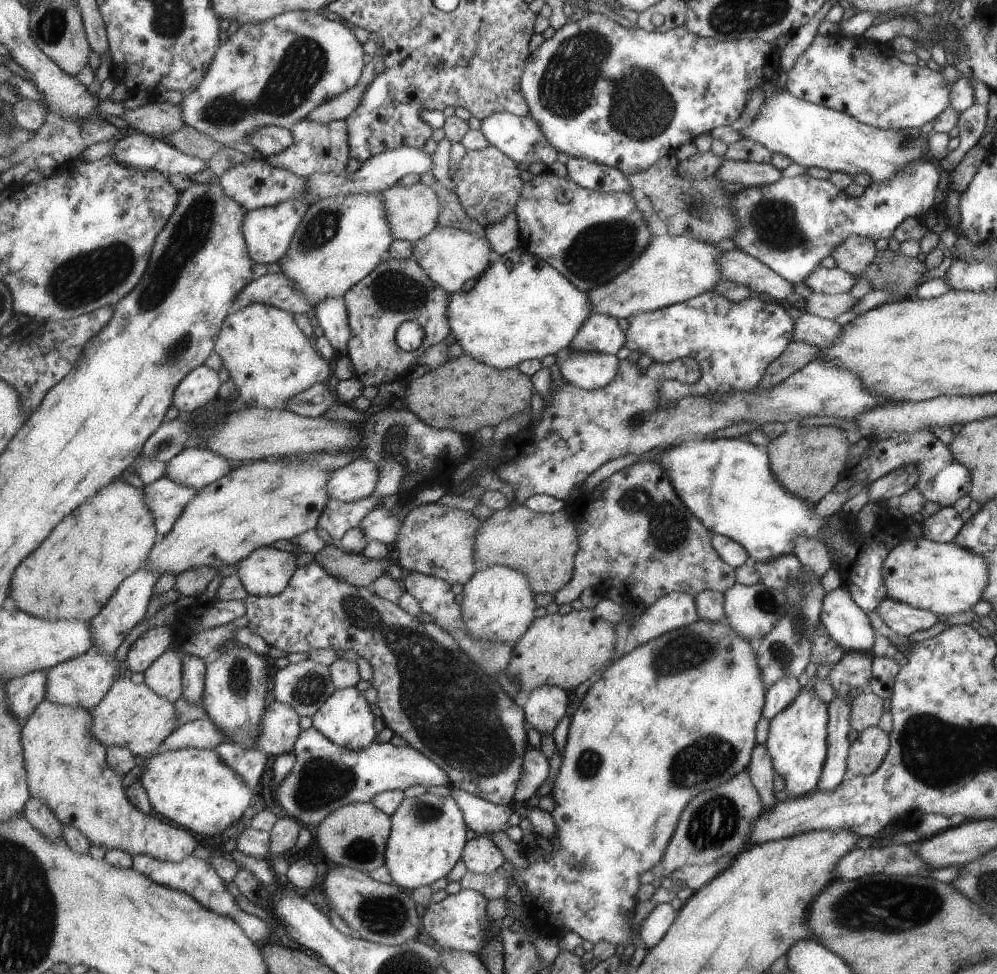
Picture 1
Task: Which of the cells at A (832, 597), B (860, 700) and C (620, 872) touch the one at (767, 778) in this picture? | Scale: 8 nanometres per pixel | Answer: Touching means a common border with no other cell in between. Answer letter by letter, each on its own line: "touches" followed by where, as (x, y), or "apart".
A: apart
B: apart
C: touches (749, 756)

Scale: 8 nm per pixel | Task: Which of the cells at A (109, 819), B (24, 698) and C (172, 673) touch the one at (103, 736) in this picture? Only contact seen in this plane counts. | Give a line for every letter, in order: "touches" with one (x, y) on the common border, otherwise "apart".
A: touches (94, 733)
B: apart
C: touches (158, 693)

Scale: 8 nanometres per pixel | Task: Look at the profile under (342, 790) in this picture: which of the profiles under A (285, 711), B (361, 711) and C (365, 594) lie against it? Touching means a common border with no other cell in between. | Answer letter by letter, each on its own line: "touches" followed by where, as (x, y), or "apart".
A: touches (296, 741)
B: touches (336, 743)
C: touches (433, 761)

